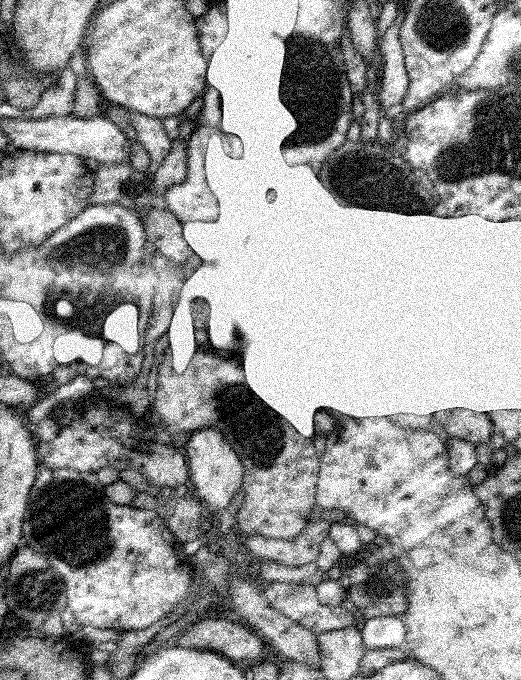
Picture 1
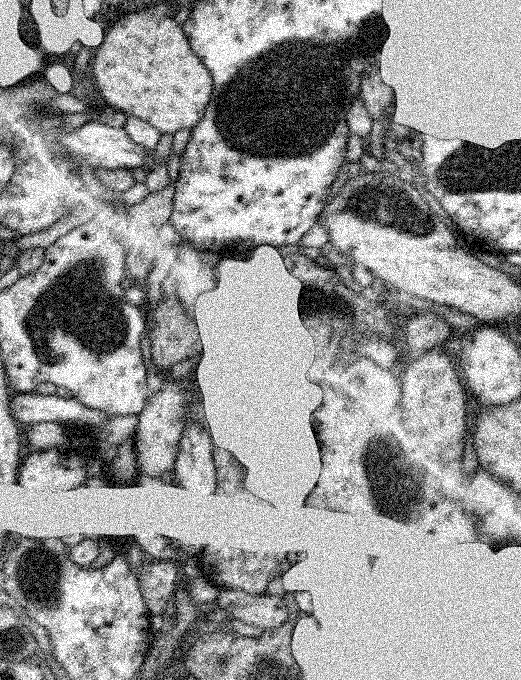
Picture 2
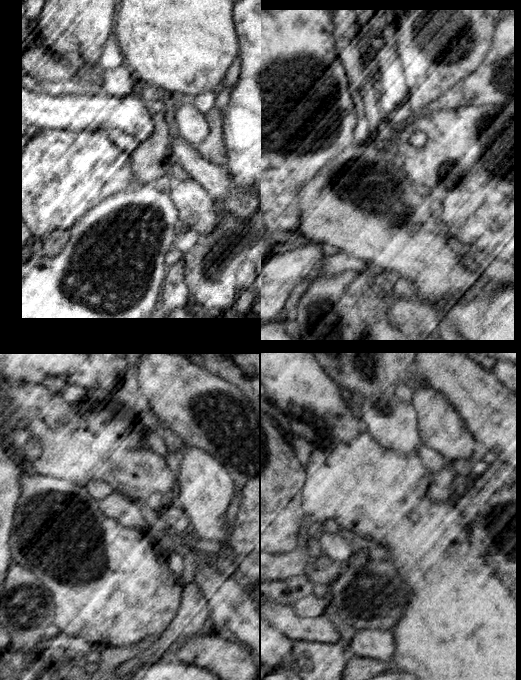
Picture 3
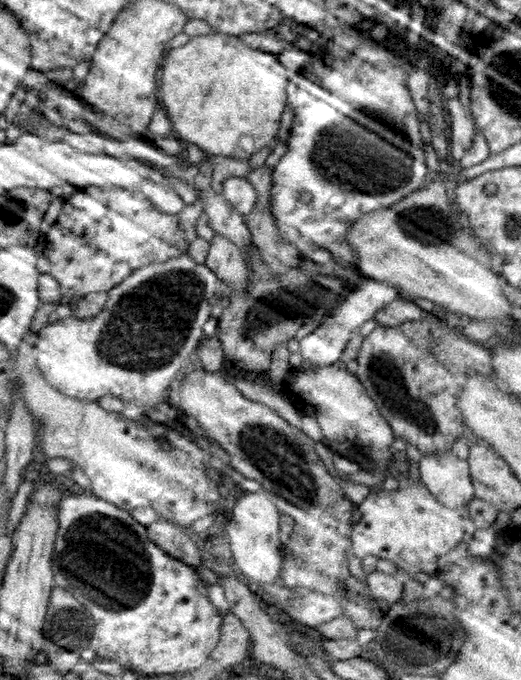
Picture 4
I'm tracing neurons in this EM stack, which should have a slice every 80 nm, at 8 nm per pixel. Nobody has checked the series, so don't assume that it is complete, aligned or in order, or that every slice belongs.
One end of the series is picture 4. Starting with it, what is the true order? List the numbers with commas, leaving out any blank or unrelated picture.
4, 3, 1, 2

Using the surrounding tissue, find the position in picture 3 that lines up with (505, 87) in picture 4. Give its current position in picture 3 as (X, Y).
(429, 36)

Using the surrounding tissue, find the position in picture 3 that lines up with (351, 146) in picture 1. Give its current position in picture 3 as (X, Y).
(353, 156)

